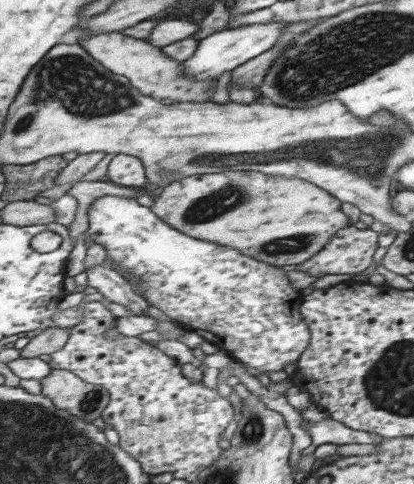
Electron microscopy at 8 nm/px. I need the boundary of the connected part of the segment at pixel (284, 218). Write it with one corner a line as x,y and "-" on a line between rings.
226,170
220,173
202,173
200,176
184,177
165,187
152,206
168,224
196,236
198,240
208,240
214,244
224,244
238,248
248,256
256,256
256,261
283,267
306,263
312,255
318,254
338,232
350,227
350,221
340,208
342,202
332,194
314,185
311,181
300,180
297,176
272,176
257,171

